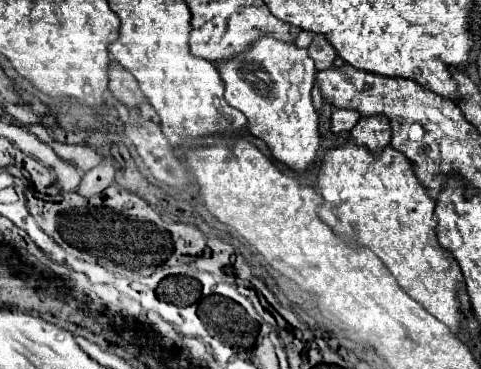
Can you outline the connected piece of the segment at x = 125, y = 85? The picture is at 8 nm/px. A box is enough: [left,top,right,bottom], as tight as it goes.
[107,60,143,108]

